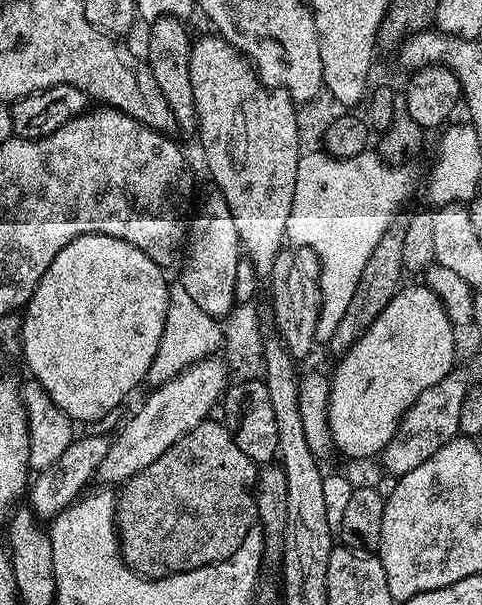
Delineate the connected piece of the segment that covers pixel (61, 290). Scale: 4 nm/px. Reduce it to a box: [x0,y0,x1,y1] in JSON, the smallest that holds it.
[21,233,169,423]

